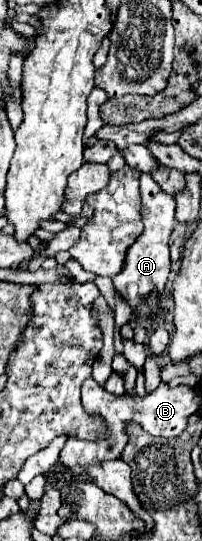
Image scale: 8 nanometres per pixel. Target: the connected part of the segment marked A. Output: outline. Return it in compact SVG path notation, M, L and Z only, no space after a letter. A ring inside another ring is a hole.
M150 175L140 177L140 191L142 191L142 205L144 205L144 231L136 239L136 243L132 243L132 247L128 247L128 255L124 259L124 271L120 271L120 275L116 275L112 279L120 297L132 307L132 317L128 319L128 325L134 331L134 341L136 343L146 341L146 329L136 323L138 321L138 307L148 301L150 293L160 295L164 285L166 285L166 279L168 279L168 273L170 273L168 237L170 237L172 229L176 227L176 217L174 217L176 201L174 201L174 197L164 193L160 189L160 185Z

